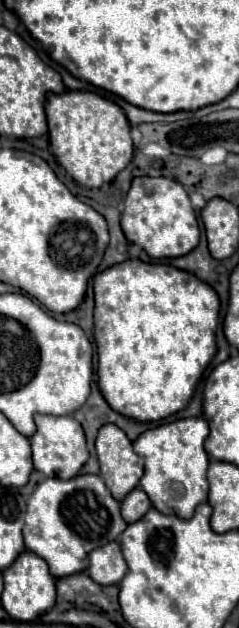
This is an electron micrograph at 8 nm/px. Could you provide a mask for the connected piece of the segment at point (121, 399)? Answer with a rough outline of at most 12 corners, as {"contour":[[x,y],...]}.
{"contour":[[169,264],[93,277],[99,390],[151,422],[215,354],[219,296]]}

